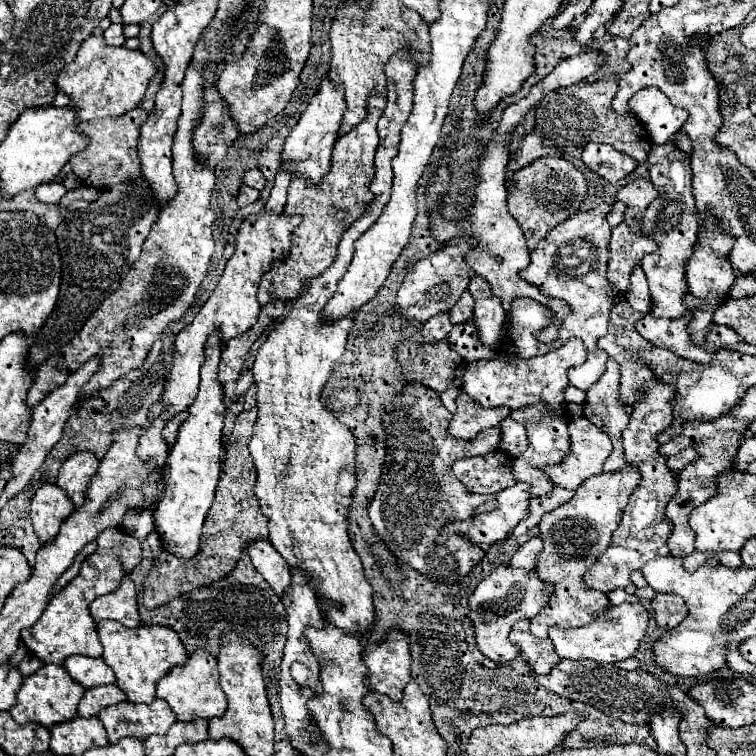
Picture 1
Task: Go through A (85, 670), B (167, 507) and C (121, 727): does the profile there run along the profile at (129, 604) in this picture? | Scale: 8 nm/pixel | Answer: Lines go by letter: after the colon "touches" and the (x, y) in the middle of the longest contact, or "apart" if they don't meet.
A: apart
B: apart
C: apart

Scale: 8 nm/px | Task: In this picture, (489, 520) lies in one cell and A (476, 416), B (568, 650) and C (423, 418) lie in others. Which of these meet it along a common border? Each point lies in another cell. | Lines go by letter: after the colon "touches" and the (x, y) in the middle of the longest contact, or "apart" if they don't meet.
A: apart
B: apart
C: touches (459, 534)

